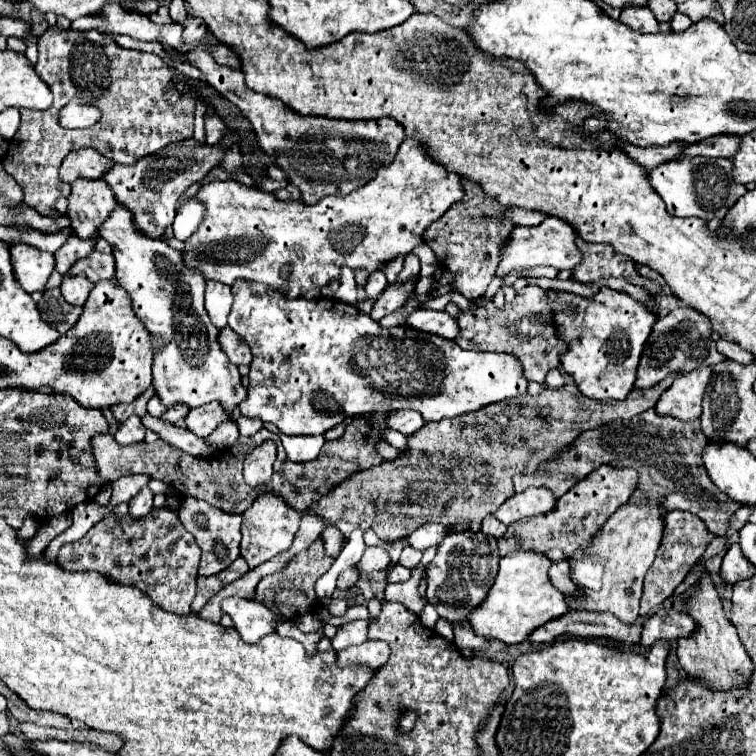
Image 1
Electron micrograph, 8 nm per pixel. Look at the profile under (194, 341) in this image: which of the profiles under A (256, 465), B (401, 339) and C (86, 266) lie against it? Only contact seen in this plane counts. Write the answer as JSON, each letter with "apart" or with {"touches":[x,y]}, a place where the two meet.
{"A":"apart","B":{"touches":[244,398]},"C":{"touches":[114,264]}}

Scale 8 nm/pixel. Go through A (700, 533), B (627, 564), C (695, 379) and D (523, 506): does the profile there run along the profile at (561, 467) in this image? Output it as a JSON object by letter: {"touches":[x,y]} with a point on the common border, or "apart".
{"A":{"touches":[696,515]},"B":{"touches":[653,499]},"C":{"touches":[673,416]},"D":{"touches":[539,486]}}

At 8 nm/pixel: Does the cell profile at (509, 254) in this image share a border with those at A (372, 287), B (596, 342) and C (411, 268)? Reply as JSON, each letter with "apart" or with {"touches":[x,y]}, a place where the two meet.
{"A":"apart","B":"apart","C":"apart"}

